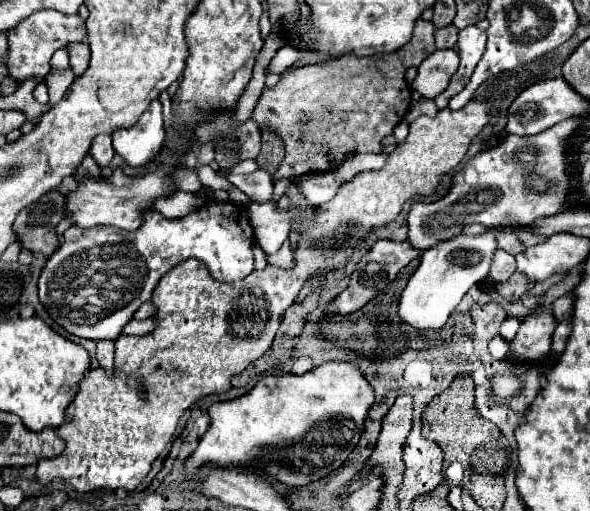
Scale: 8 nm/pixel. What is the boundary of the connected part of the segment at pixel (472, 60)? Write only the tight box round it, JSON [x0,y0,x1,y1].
[434,27,488,109]

